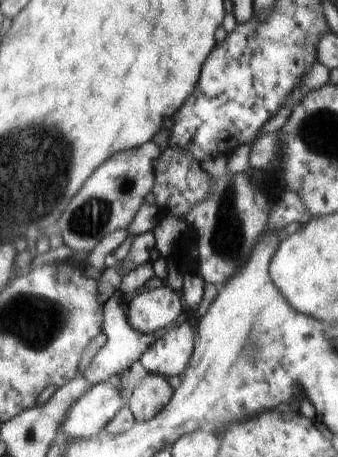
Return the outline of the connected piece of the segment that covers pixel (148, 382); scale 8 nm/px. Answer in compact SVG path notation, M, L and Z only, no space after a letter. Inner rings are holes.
M149 373L128 397L128 407L136 421L151 420L172 397L172 387L162 374Z

